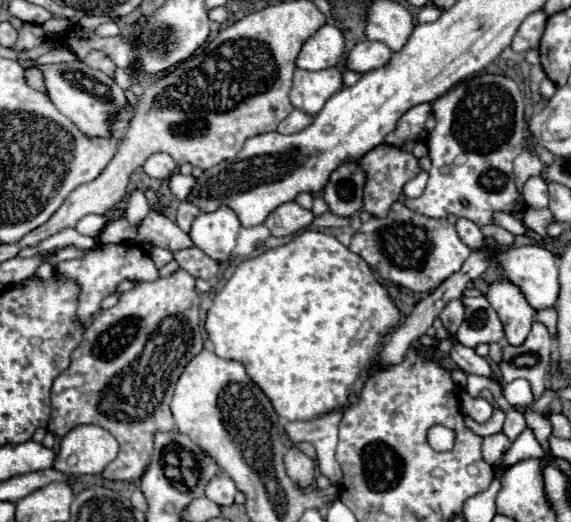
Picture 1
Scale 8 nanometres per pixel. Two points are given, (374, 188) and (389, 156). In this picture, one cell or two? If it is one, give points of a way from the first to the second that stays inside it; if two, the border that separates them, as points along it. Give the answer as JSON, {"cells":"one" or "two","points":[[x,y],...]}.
{"cells":"one","points":[[371,172]]}

